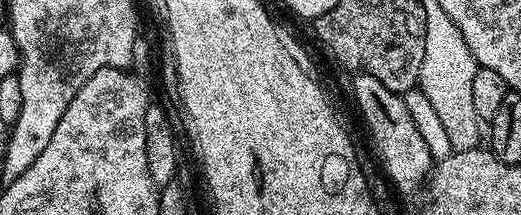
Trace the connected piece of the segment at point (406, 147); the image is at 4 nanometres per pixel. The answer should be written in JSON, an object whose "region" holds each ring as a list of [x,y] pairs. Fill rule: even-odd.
{"region":[[[357,73],[352,76],[352,79],[353,99],[361,106],[365,127],[369,130],[370,137],[373,138],[372,150],[388,182],[405,195],[411,194],[412,191],[419,190],[420,192],[426,186],[431,174],[435,155],[429,152],[429,147],[425,144],[425,139],[421,136],[421,131],[417,128],[417,123],[413,120],[408,105],[401,100],[404,98],[398,92],[387,89],[387,85],[375,81],[375,77],[370,75]]]}

